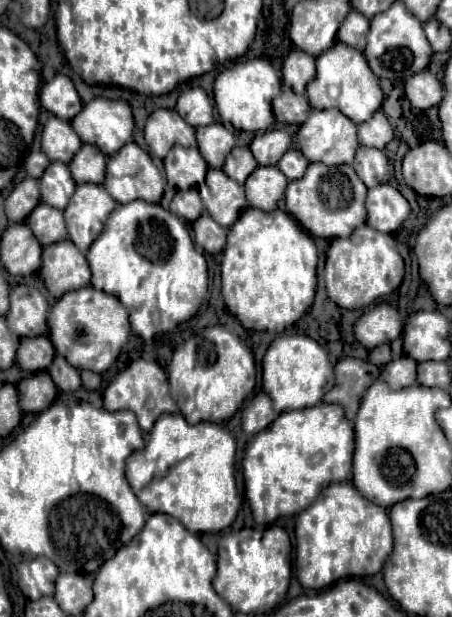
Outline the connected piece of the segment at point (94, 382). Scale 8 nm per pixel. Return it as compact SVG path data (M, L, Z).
M81 371L81 381L83 381L83 387L91 389L91 391L101 387L101 377L93 371Z

